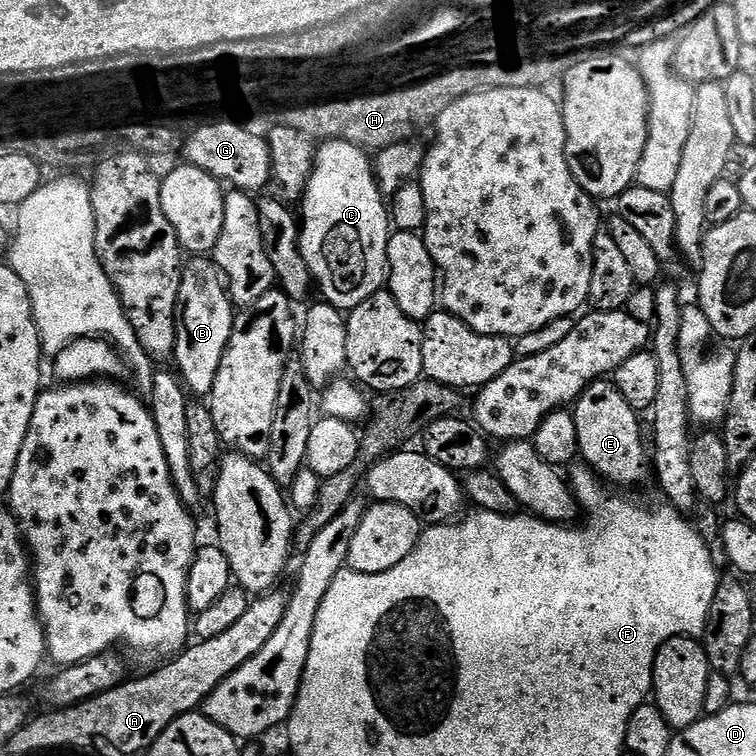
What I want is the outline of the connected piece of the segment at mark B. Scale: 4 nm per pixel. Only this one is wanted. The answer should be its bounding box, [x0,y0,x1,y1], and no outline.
[174,254,236,398]

